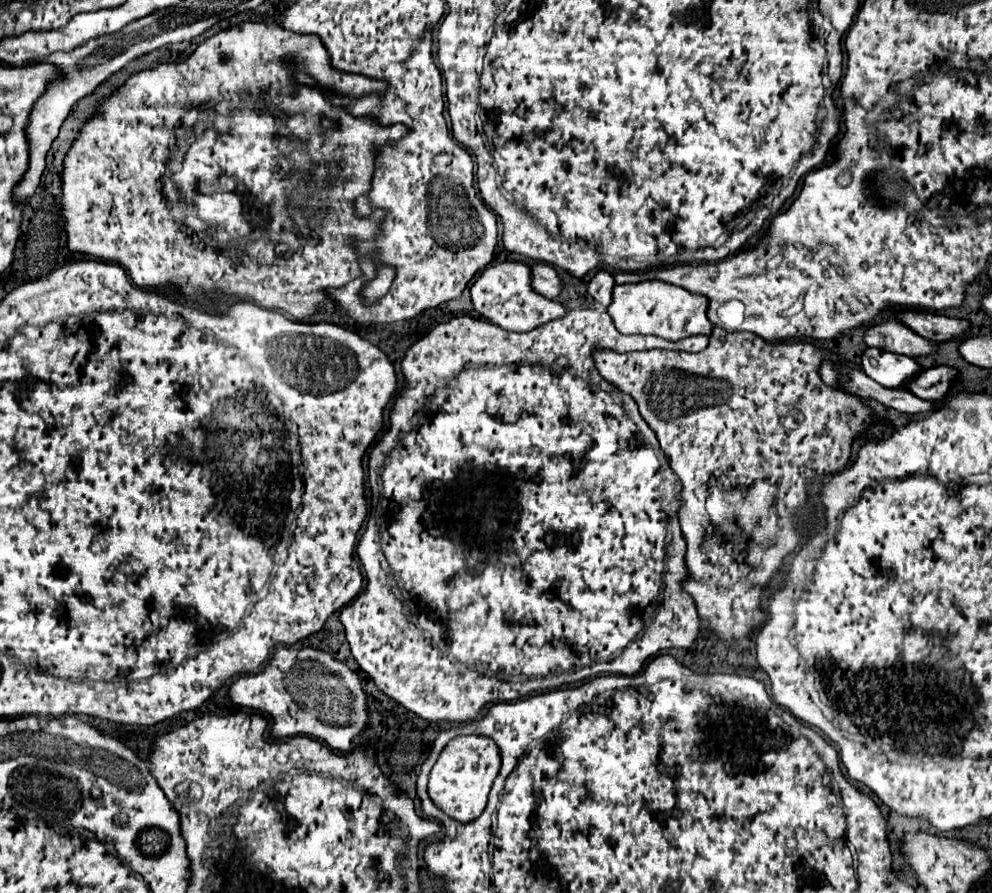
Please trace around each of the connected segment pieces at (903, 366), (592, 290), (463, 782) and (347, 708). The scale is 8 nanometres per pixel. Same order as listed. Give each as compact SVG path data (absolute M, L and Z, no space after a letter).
M867 348L861 360L863 372L887 388L901 388L905 382L911 382L923 370L915 358L879 348Z
M599 270L599 272L591 278L591 282L589 282L589 286L587 286L587 292L589 292L601 306L609 306L613 286L615 286L613 274L607 272L607 270Z
M455 736L441 752L429 776L429 796L435 804L447 812L447 816L459 822L475 820L487 806L489 790L501 768L501 752L487 736Z
M277 648L265 672L235 680L229 688L229 696L239 706L271 714L275 718L273 736L307 734L341 752L347 752L353 738L367 726L367 700L359 676L343 662L313 648Z

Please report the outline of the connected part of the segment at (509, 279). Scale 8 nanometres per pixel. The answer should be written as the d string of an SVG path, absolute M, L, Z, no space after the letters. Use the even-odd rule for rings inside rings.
M501 262L495 266L487 266L471 286L471 300L481 316L511 332L529 332L541 324L565 316L565 308L559 302L547 300L533 290L531 268L523 262Z

